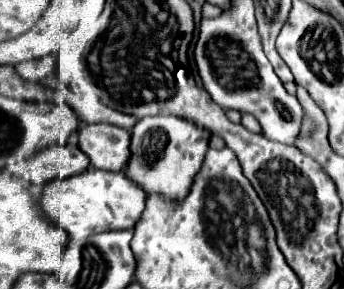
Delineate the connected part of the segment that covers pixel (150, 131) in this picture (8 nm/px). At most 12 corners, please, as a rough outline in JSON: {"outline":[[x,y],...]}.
{"outline":[[180,117],[132,129],[126,175],[182,201],[210,131]]}

